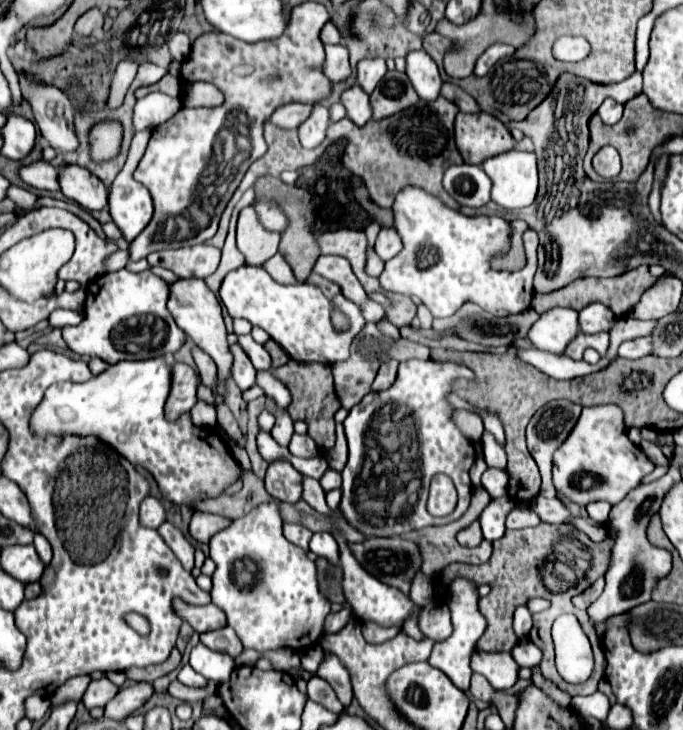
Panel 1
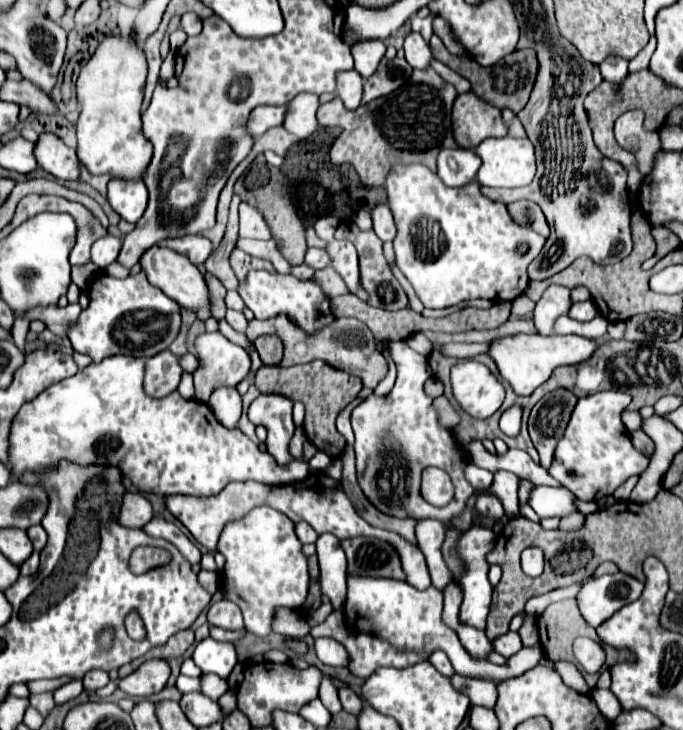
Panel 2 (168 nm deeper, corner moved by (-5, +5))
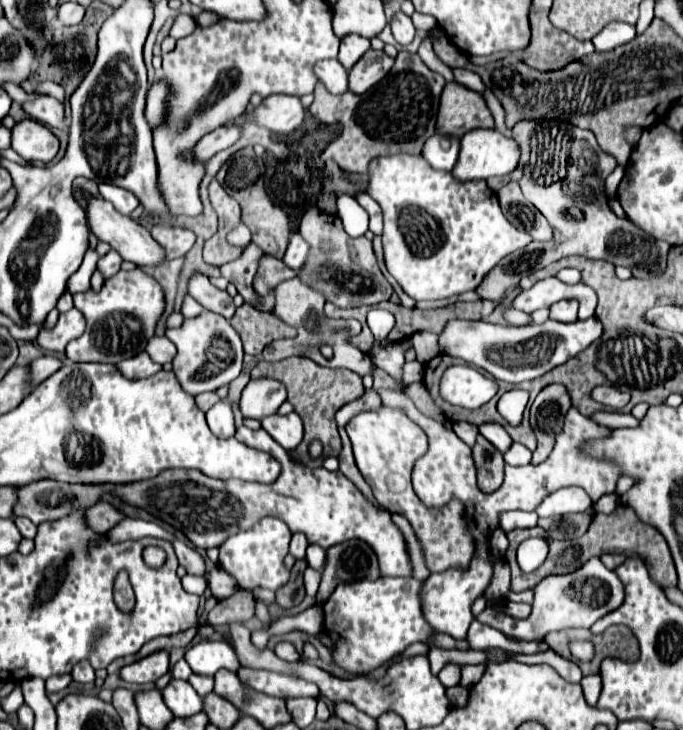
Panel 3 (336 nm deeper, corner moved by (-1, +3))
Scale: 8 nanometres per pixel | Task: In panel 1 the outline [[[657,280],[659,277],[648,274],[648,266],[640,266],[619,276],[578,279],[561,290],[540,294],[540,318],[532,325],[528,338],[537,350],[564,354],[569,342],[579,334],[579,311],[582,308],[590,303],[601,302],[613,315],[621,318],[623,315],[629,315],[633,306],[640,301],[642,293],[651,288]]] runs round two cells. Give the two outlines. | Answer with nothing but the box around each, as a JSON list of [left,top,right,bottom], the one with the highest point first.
[[540,266,659,318],[528,308,579,354]]

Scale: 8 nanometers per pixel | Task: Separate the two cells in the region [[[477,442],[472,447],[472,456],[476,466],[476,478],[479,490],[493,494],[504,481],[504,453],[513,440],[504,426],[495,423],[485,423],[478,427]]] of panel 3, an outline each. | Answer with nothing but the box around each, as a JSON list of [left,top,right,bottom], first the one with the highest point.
[[478,422,513,454],[472,435,504,494]]

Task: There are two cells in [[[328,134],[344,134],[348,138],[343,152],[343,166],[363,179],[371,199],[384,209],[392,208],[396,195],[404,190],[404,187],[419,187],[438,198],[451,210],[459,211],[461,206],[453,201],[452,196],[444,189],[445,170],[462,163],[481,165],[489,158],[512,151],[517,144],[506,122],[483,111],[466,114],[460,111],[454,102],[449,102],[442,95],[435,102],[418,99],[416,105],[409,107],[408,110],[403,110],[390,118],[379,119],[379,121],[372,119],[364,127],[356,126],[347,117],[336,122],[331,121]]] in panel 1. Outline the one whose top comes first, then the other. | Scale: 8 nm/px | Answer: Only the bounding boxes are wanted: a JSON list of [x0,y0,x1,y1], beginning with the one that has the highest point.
[[328,95,463,211],[455,111,517,165]]

